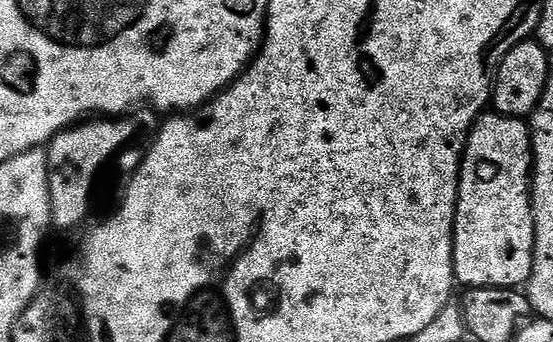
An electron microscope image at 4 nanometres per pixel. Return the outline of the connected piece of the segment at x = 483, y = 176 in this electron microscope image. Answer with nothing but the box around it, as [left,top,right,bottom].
[453,110,535,289]

